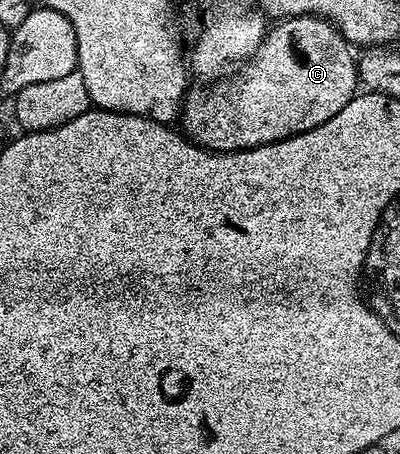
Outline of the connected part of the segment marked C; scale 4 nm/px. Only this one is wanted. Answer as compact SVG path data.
M292 16L286 17L276 24L278 24L276 27L274 25L271 29L268 29L262 43L259 44L257 50L253 52L249 59L244 61L230 75L229 79L231 81L222 81L218 86L215 86L220 86L219 88L211 91L197 90L188 97L187 95L184 97L179 122L182 122L184 128L182 128L182 131L192 143L213 152L240 152L242 149L255 149L257 146L275 144L277 141L283 141L287 137L293 137L298 133L308 132L319 125L323 125L329 118L333 118L335 114L339 114L357 94L359 88L358 63L355 54L352 54L354 51L344 36L340 34L339 29L331 21L320 16Z

